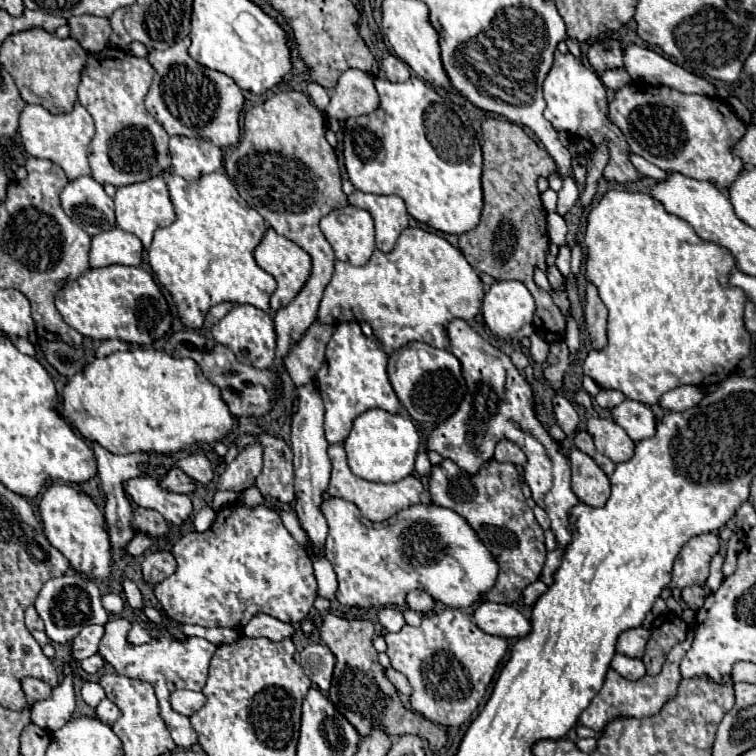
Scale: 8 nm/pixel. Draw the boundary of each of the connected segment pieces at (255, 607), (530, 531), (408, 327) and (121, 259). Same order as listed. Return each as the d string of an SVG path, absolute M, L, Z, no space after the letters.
M230 504L222 508L216 514L214 524L206 532L190 532L182 536L174 544L172 556L176 560L176 572L164 582L156 584L154 594L164 612L182 624L198 624L206 628L224 626L242 630L258 612L264 612L288 624L298 624L308 616L316 598L316 578L312 562L306 558L304 548L284 528L280 516L266 506L258 506L252 510L240 504Z
M442 460L438 466L432 466L428 484L432 504L458 512L496 560L500 572L496 584L486 592L486 600L500 604L512 604L520 600L522 590L540 578L546 560L546 548L544 530L538 526L530 506L526 504L516 466L510 462L500 464L496 460L488 460L476 474L470 474L456 462Z
M416 226L400 234L390 254L374 250L364 266L350 266L336 260L318 320L340 324L348 322L348 314L352 314L352 320L372 326L386 354L416 340L436 348L448 348L448 324L456 318L472 324L482 312L482 300L484 284L464 254L442 236Z
M114 228L102 232L92 238L90 248L90 266L102 268L112 264L126 264L126 266L140 266L142 262L142 242L122 228Z

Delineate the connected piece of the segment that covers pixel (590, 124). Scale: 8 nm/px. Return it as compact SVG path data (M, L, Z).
M560 52L554 54L554 66L544 82L544 100L546 100L544 118L554 126L554 130L566 130L572 136L590 136L594 144L602 142L602 138L608 138L610 162L604 168L604 176L608 180L626 182L626 180L640 178L640 174L636 172L636 168L628 160L630 146L626 146L622 132L608 120L606 90L602 86L600 78L596 76L596 72L586 68L580 58L574 58L570 52L568 54L560 54Z

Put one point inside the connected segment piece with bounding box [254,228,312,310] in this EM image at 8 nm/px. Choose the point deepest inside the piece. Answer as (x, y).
(289, 264)

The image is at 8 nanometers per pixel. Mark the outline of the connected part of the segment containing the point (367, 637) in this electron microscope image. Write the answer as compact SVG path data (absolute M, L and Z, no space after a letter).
M328 614L322 622L320 636L324 644L332 650L336 664L332 674L332 686L328 692L328 700L334 708L356 728L356 732L366 738L374 728L382 728L390 738L402 734L414 734L428 742L430 750L436 754L446 746L446 730L420 714L412 714L406 710L396 694L394 684L386 678L384 666L378 662L378 652L372 646L374 624L368 620L344 620Z

